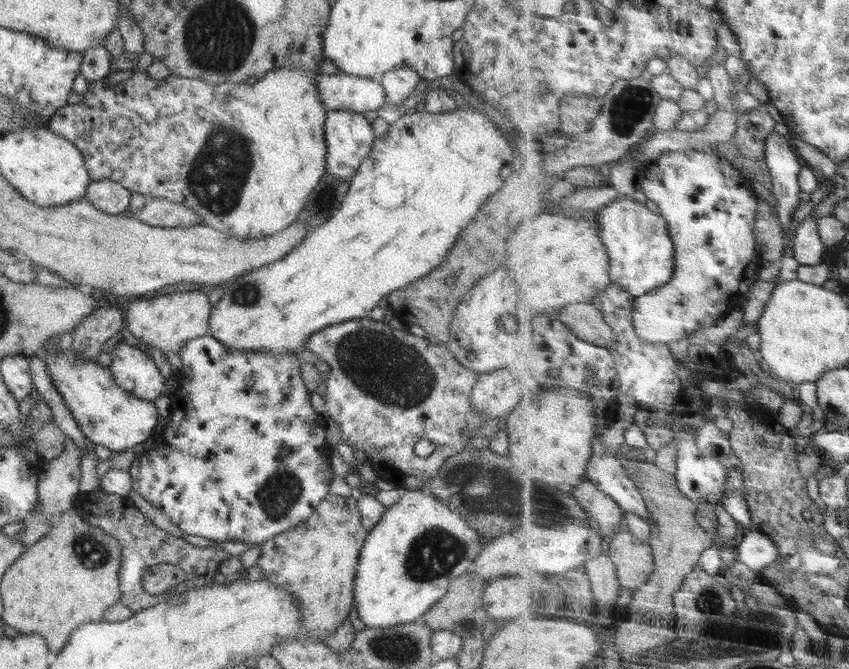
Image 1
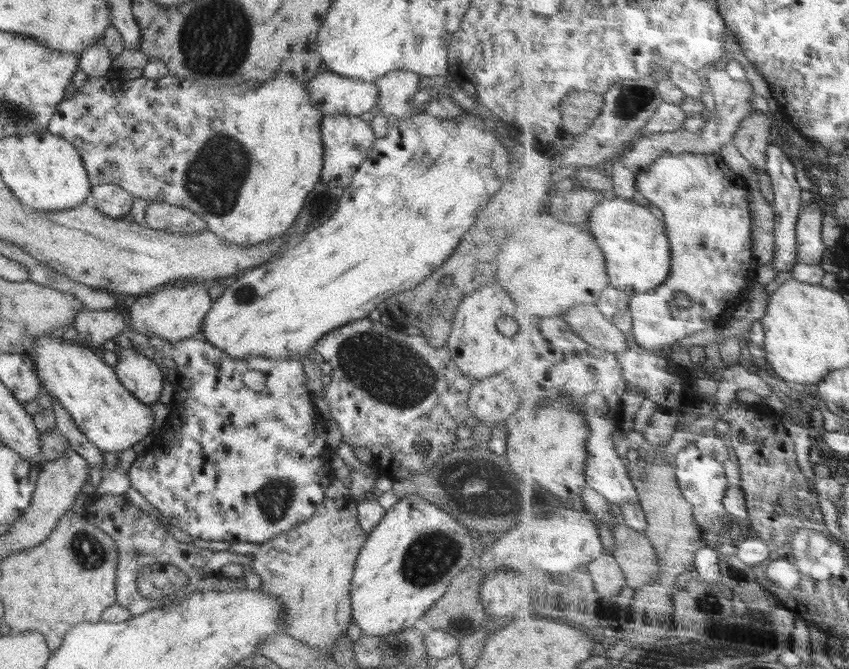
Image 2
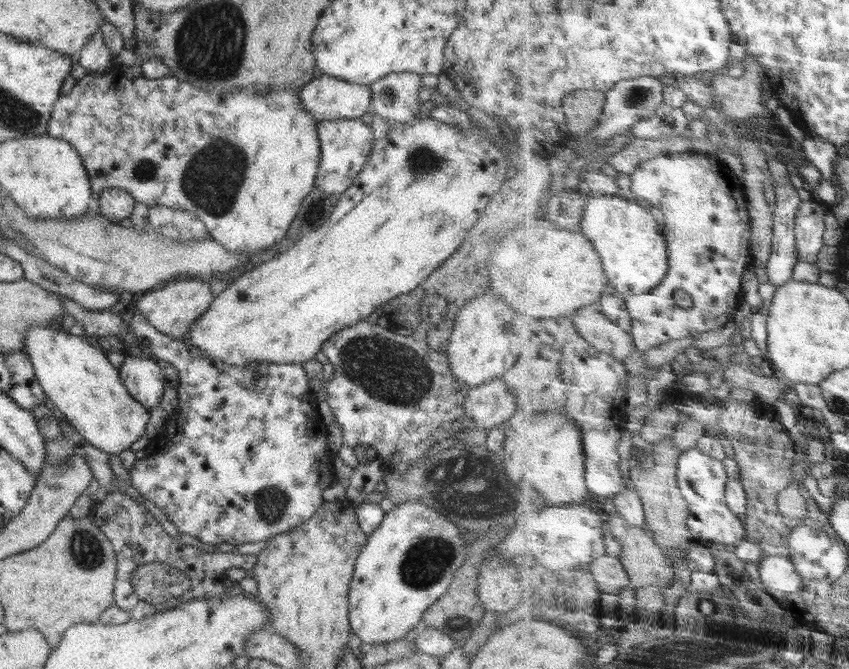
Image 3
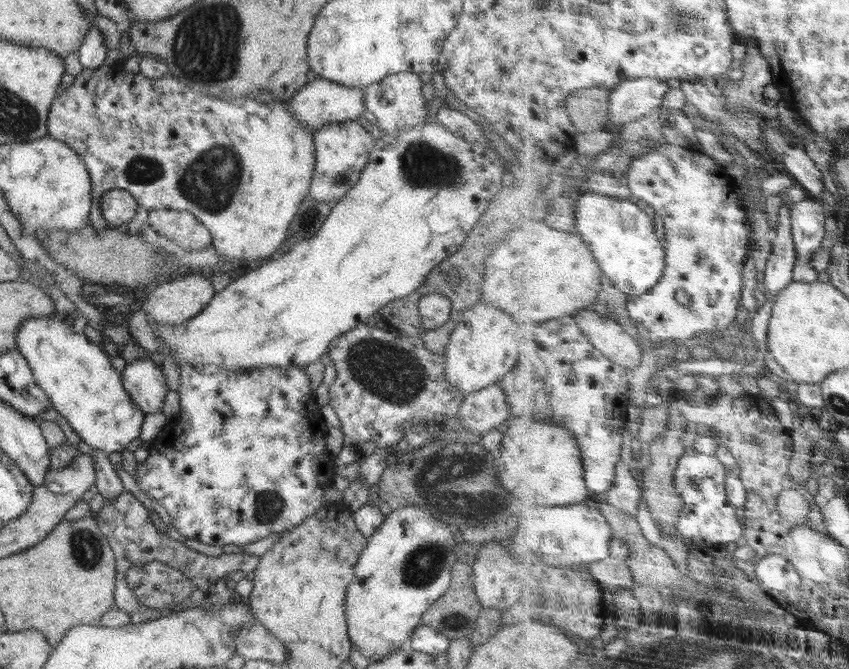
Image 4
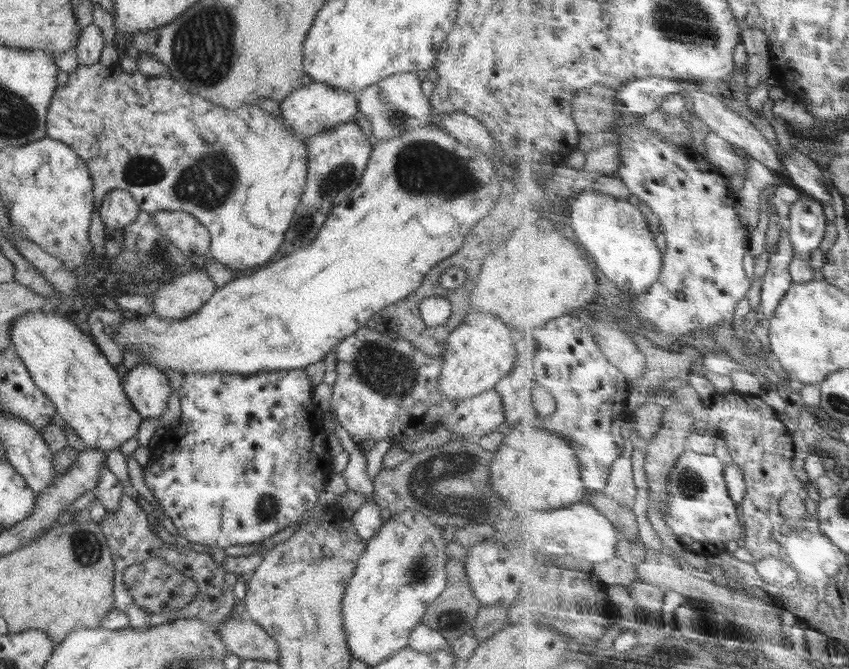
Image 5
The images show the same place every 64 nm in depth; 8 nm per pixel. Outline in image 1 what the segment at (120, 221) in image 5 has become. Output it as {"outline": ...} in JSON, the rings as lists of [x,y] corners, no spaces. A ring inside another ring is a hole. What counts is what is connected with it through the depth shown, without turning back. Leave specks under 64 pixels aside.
{"outline":[[[104,179],[91,182],[84,198],[101,212],[116,216],[122,215],[129,208],[130,194],[120,184]]]}

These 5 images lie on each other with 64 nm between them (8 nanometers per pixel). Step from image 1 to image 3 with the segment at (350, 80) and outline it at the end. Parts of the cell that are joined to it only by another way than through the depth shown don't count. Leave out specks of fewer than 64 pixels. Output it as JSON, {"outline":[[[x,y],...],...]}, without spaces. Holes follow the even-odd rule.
{"outline":[[[322,73],[302,86],[302,107],[316,122],[338,118],[360,119],[371,109],[372,89]]]}

